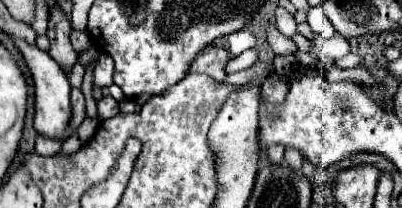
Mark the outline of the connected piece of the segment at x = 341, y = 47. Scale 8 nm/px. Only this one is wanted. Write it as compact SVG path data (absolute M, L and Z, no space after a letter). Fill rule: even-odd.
M335 34L333 38L329 38L329 40L319 40L317 36L313 36L313 52L299 52L297 50L297 60L303 64L303 66L311 66L315 60L319 60L319 58L333 58L333 60L337 60L337 58L343 58L345 54L349 54L349 42L343 38L343 36L339 36L339 34Z

